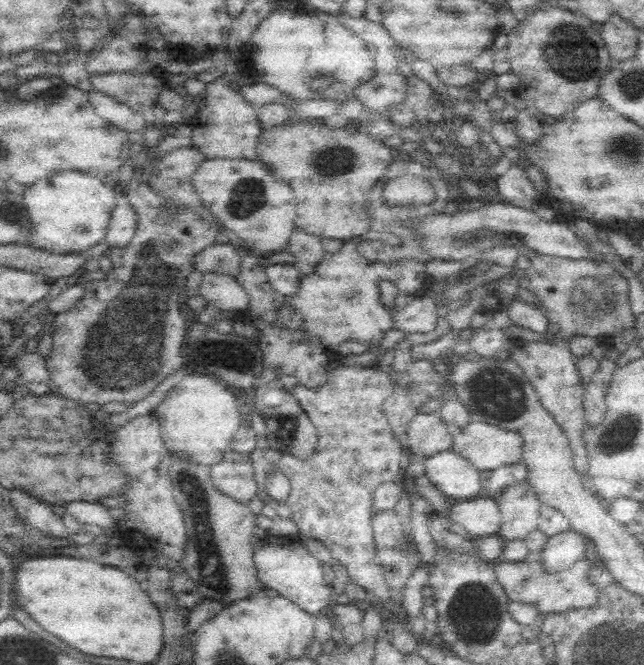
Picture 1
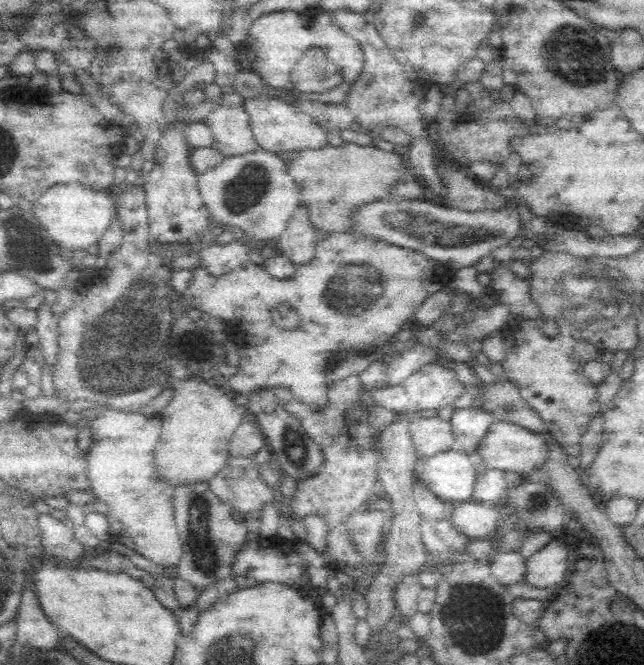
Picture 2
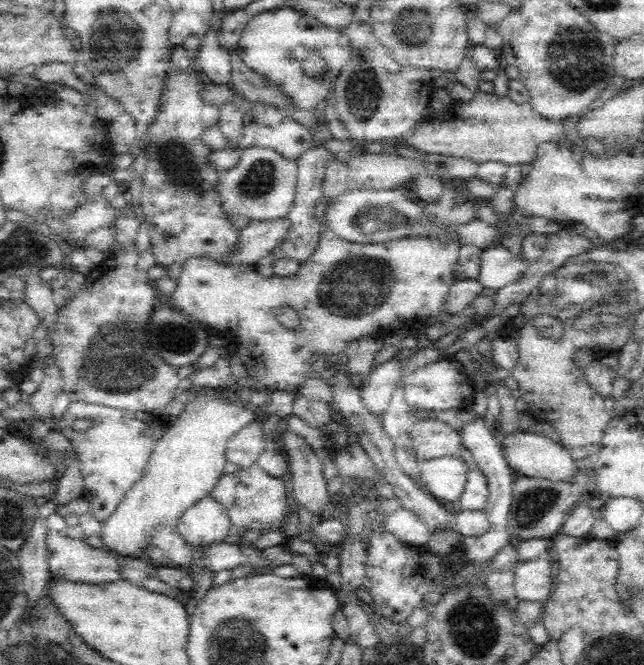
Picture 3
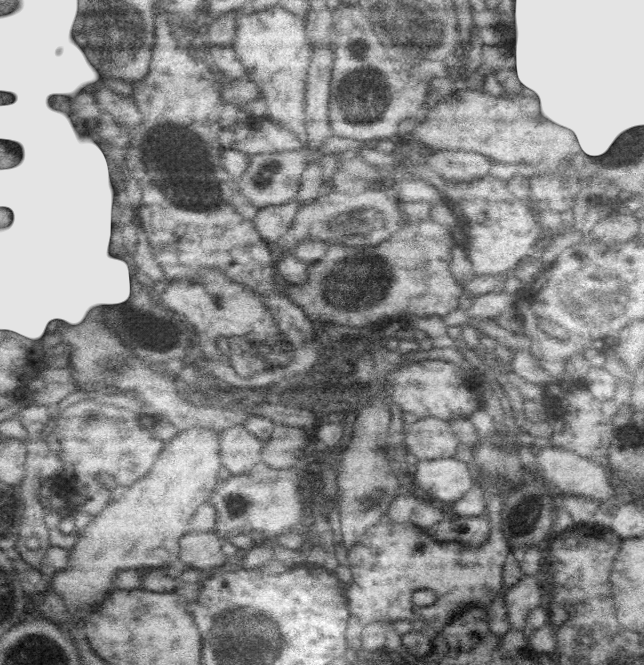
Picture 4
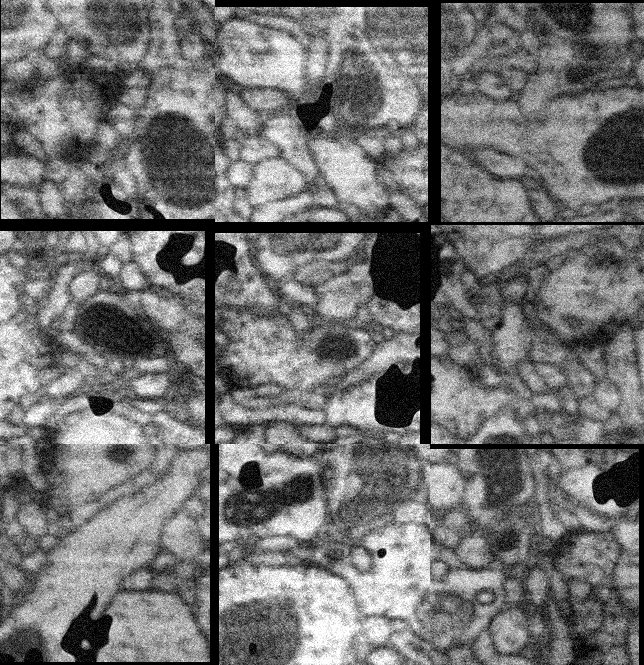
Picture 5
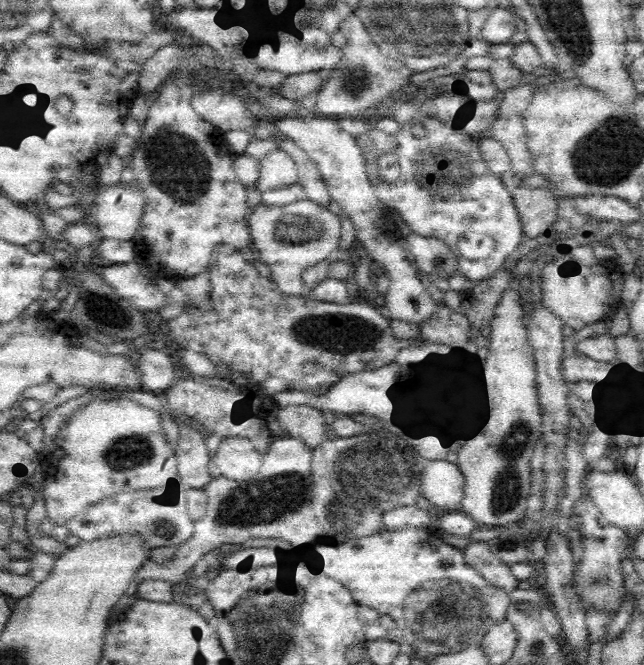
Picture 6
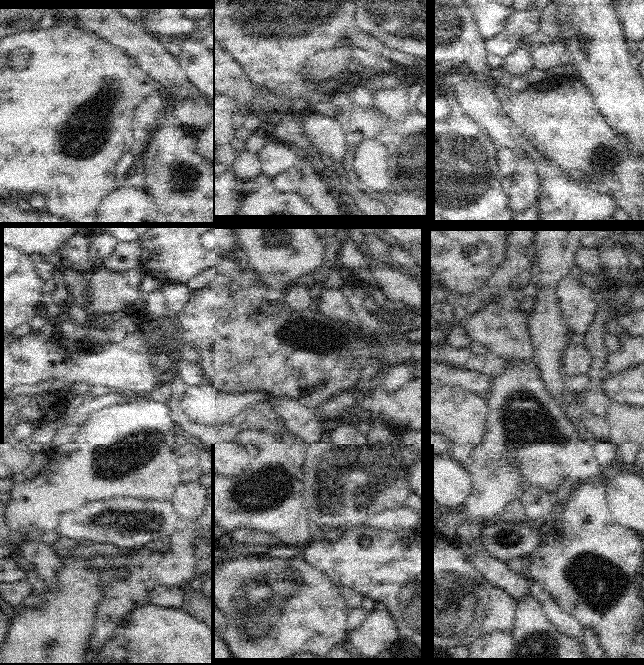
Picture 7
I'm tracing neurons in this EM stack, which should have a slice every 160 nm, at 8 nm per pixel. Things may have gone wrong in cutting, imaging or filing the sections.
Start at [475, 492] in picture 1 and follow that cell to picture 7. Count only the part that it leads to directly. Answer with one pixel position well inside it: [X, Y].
[446, 480]

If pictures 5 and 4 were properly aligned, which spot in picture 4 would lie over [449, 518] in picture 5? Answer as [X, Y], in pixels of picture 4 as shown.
[454, 513]

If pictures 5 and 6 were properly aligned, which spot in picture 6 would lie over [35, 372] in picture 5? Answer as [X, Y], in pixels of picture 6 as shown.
[45, 364]

